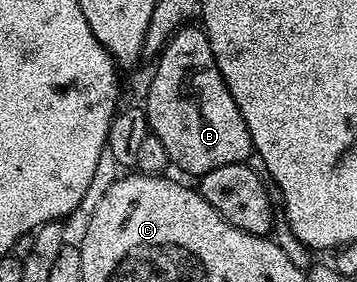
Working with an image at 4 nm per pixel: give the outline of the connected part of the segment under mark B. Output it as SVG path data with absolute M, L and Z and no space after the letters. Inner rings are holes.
M184 26L172 34L171 40L159 52L155 61L155 73L151 76L151 85L147 88L147 127L150 135L161 138L165 145L165 154L169 154L171 164L181 171L188 172L192 178L204 176L209 170L217 170L217 166L242 164L253 156L253 145L249 126L245 126L245 118L241 118L241 110L237 110L237 102L233 102L233 94L229 94L229 86L225 86L225 78L221 78L221 70L217 70L217 62L213 58L213 50L209 46L209 38L202 27Z

